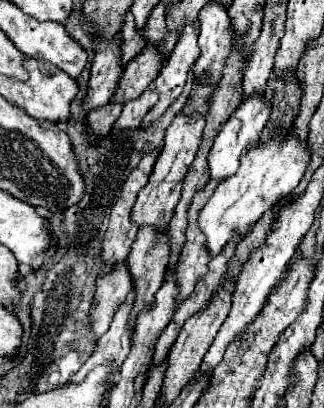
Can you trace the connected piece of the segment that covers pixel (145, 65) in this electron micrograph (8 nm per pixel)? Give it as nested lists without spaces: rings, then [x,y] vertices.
[[[144,48],[126,68],[122,78],[118,80],[116,92],[112,94],[110,102],[126,104],[128,100],[136,100],[142,96],[142,92],[152,84],[152,80],[158,76],[158,70],[162,66],[164,58],[154,48]]]

